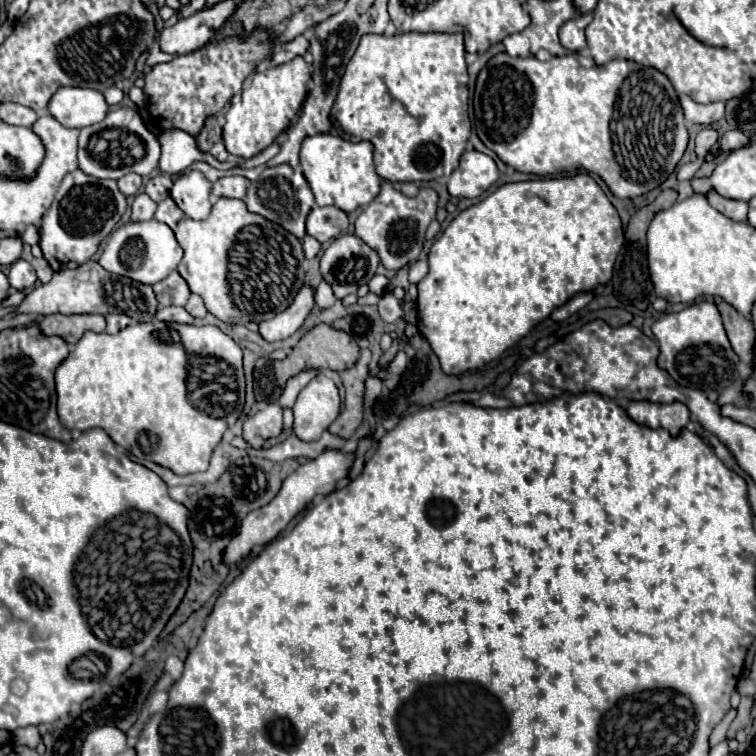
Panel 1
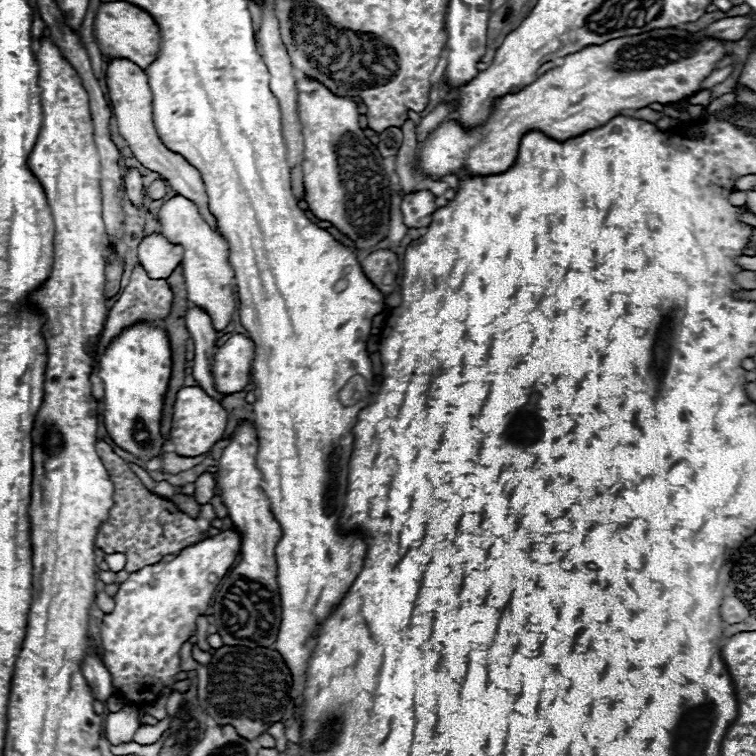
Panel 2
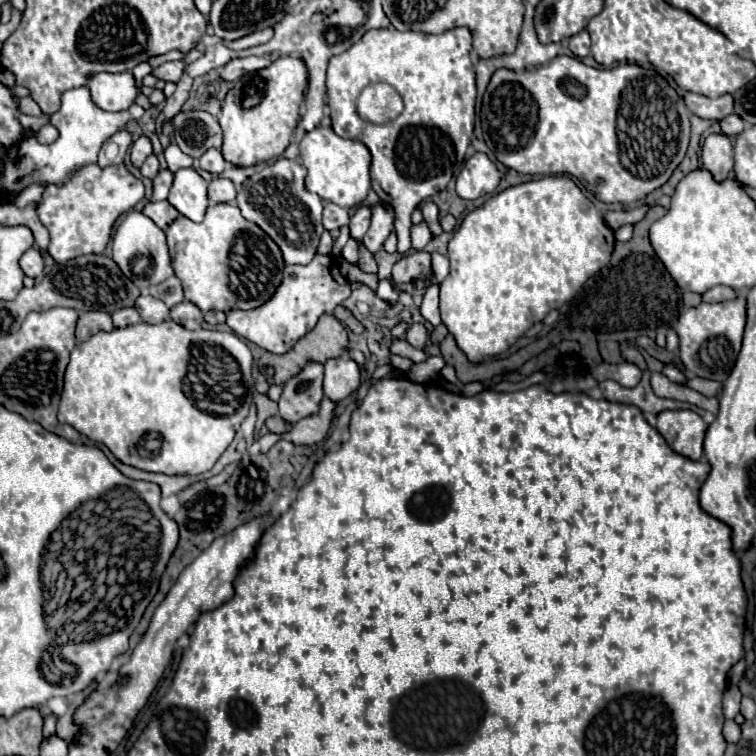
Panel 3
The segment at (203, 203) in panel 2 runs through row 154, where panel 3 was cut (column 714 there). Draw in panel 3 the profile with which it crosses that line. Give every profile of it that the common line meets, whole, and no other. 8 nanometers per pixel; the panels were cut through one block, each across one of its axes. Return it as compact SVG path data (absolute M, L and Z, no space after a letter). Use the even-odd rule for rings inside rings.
M724 134L708 136L702 148L702 166L712 174L712 178L716 178L716 182L728 178L732 164L734 164L732 140Z

